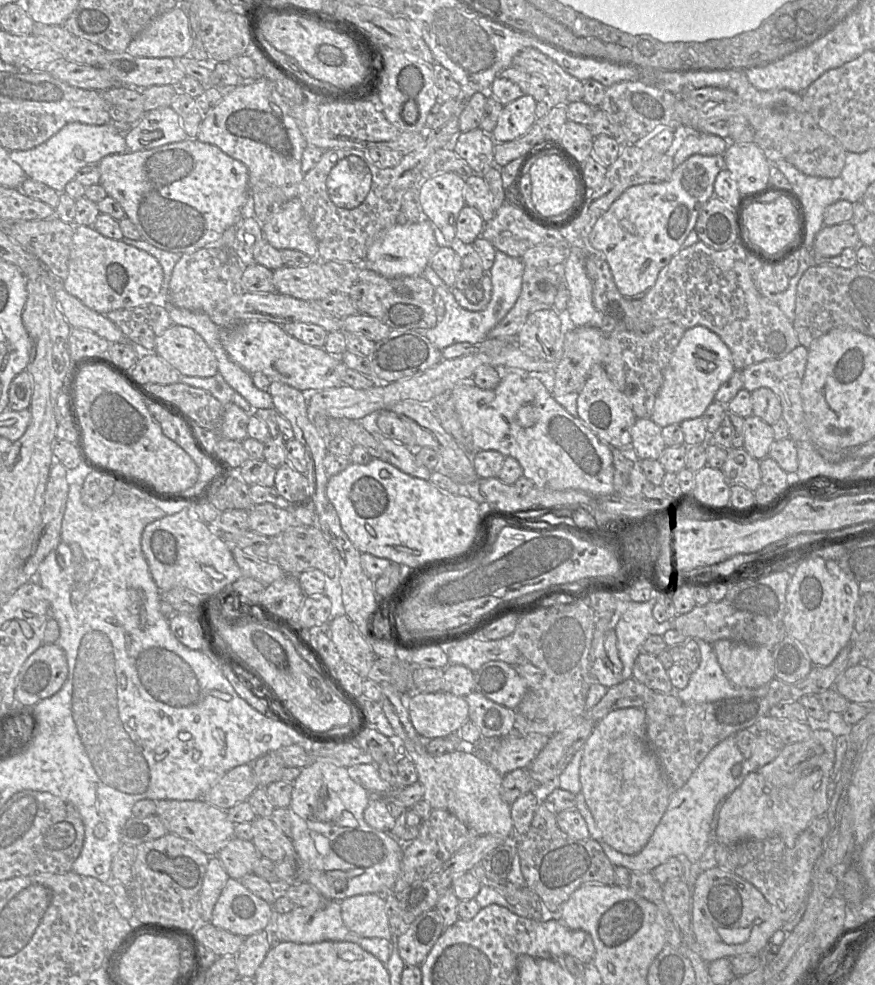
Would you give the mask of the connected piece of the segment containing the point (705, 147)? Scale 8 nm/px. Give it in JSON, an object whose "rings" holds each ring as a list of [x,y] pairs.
{"rings":[[[688,131],[688,135],[681,147],[673,156],[674,166],[678,167],[695,154],[707,156],[724,155],[729,143],[728,140],[717,135]]]}

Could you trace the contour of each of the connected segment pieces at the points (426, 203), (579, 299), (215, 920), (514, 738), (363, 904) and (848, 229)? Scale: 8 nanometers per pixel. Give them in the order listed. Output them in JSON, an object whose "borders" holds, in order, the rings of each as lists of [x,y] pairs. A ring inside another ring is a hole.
{"borders":[[[[440,173],[424,178],[420,184],[419,201],[426,218],[438,228],[451,248],[460,251],[471,245],[460,245],[456,236],[456,221],[465,202],[464,178],[456,173]]],[[[571,246],[563,265],[545,268],[559,277],[559,290],[554,302],[558,312],[567,310],[575,327],[590,326],[605,331],[605,319],[593,303],[592,283],[585,269],[585,252]]],[[[229,878],[217,900],[209,923],[243,938],[264,931],[273,915],[272,905]]],[[[513,732],[501,739],[497,751],[488,756],[490,764],[501,776],[520,769],[527,768],[546,746],[550,737],[538,733],[531,733],[527,736]]],[[[356,895],[340,904],[342,920],[350,931],[364,938],[384,938],[392,943],[383,895]]],[[[851,222],[824,225],[815,236],[812,254],[832,257],[839,255],[845,248],[857,248],[859,245],[858,233]]]]}

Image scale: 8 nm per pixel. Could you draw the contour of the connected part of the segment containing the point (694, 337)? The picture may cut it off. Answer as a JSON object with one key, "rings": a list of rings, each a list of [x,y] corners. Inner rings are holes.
{"rings":[[[704,326],[686,329],[665,370],[662,386],[658,392],[651,419],[661,428],[680,424],[687,419],[702,417],[708,406],[715,401],[718,389],[735,371],[731,352],[723,340]]]}

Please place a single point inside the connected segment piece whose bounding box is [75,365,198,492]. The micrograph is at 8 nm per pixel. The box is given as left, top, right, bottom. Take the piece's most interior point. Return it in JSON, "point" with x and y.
{"point":[120,433]}

